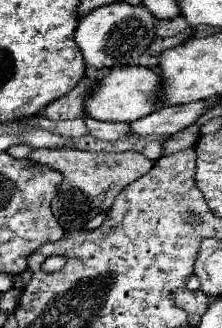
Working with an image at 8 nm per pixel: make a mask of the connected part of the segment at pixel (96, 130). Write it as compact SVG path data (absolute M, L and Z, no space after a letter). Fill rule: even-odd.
M86 117L86 125L92 137L104 141L116 141L126 135L132 135L130 123L106 123L106 121L96 121L92 117Z

